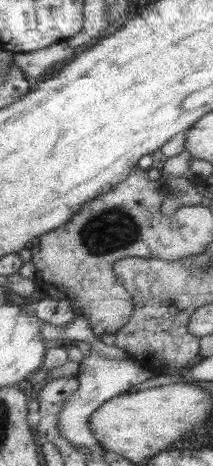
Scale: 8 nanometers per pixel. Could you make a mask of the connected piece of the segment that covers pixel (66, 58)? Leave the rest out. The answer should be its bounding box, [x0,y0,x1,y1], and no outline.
[16,41,73,91]

